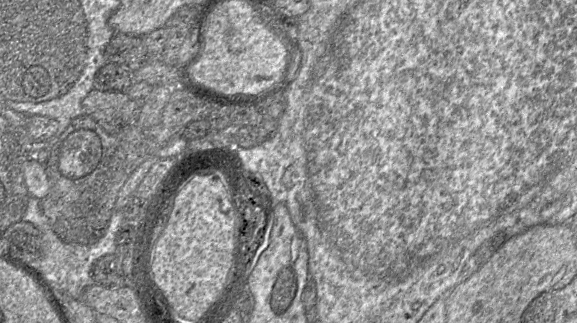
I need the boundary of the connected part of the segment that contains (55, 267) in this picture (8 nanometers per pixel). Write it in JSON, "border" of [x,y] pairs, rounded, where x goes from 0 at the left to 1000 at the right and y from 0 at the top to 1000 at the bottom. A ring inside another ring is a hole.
{"border":[[[52,610],[38,684],[57,693],[73,728],[73,796],[61,811],[49,811],[80,861],[94,898],[118,910],[128,926],[140,926],[146,895],[159,882],[159,824],[172,799],[201,783],[199,731],[213,684],[213,650],[198,650],[180,728],[161,755],[111,749],[90,709],[71,647],[71,619]]]}

